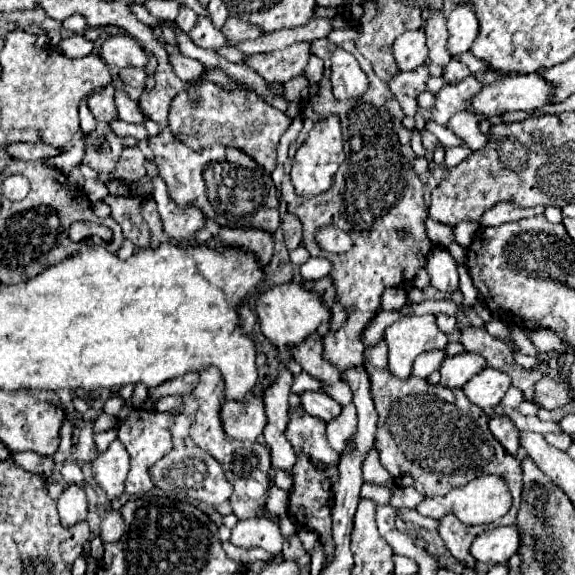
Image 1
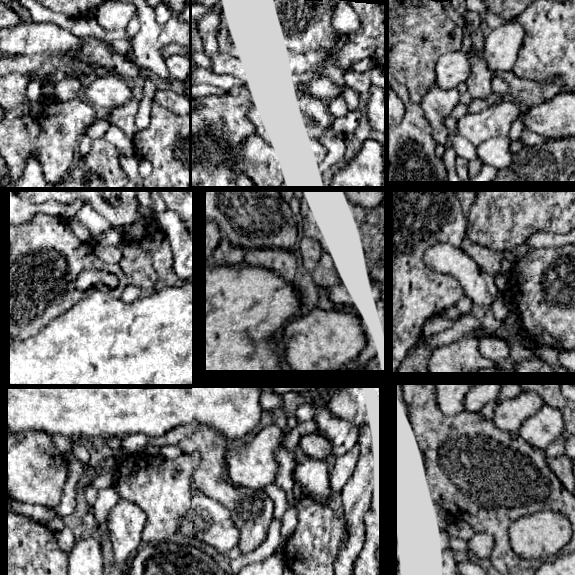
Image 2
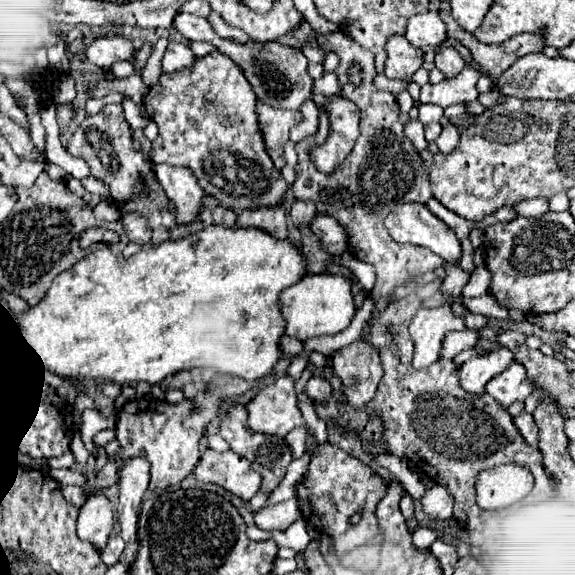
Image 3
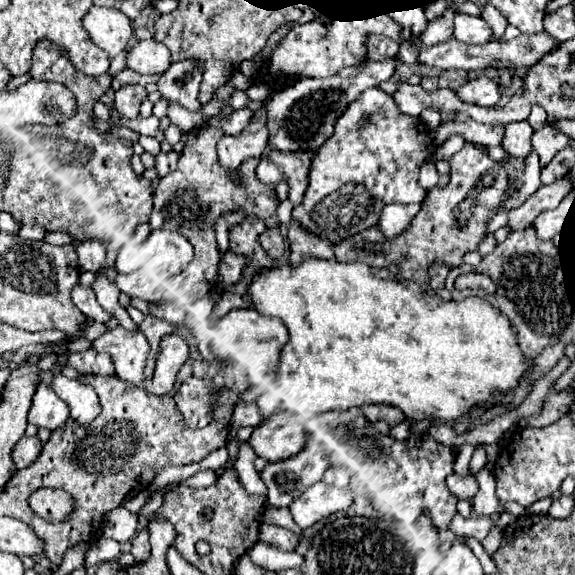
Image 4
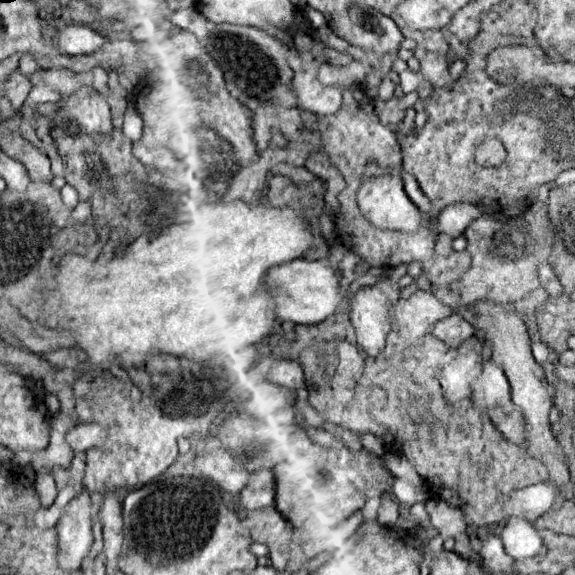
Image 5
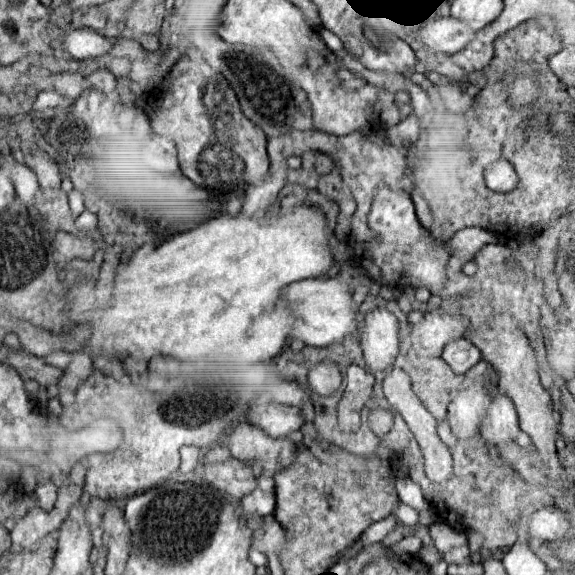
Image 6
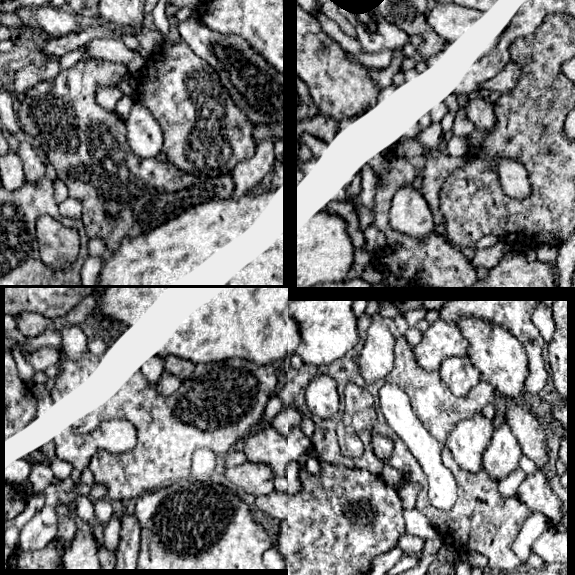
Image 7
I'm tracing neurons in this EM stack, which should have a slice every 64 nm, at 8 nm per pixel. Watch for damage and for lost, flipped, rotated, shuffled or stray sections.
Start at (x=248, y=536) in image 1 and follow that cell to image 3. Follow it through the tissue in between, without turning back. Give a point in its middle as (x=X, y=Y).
(x=280, y=516)

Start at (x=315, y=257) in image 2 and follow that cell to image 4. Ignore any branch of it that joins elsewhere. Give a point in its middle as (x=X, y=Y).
(x=271, y=241)

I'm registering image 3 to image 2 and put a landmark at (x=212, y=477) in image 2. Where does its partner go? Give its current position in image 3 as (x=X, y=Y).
(x=228, y=426)

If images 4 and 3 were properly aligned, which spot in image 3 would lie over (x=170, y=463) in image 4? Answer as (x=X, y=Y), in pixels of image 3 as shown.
(x=388, y=439)

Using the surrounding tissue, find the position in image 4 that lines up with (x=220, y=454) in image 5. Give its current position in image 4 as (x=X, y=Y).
(x=316, y=488)

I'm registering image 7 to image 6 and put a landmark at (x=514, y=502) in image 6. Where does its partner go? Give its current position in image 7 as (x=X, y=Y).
(x=515, y=524)

